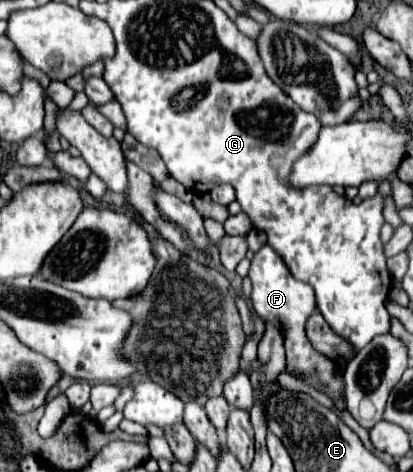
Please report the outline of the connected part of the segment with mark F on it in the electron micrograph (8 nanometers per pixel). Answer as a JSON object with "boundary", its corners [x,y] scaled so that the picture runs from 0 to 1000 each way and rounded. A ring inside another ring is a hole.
{"boundary":[[[639,519],[610,549],[600,587],[610,591],[610,655],[625,663],[630,676],[639,676],[644,684],[678,684],[683,689],[683,706],[688,706],[688,735],[692,735],[692,782],[712,794],[726,794],[731,807],[794,837],[799,845],[833,845],[833,799],[823,794],[818,773],[775,752],[775,744],[765,744],[755,735],[755,727],[746,727],[741,714],[741,680],[755,667],[755,659],[765,655],[765,633],[760,633],[760,612],[722,591],[707,587],[707,578],[697,574],[692,557],[683,553],[683,544],[654,523]]]}

